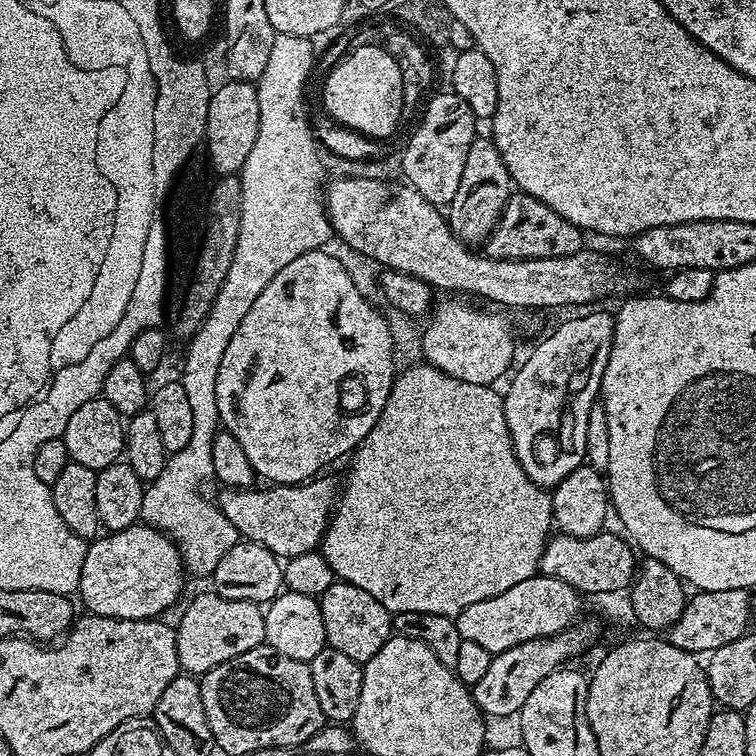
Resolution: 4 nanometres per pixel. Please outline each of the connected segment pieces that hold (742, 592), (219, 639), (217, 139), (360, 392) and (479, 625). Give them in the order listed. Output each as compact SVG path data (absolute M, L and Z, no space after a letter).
M745 588L709 592L693 591L687 597L678 620L667 629L668 643L681 648L684 652L707 654L718 650L718 646L726 646L727 643L734 642L734 639L744 636L749 629L750 596L751 593Z
M205 590L185 606L175 629L181 669L200 678L214 670L214 666L222 666L222 662L230 662L230 658L238 658L238 654L246 654L246 650L254 650L265 643L264 608L252 600L231 600Z
M225 79L224 85L213 91L206 114L206 130L202 141L203 151L208 151L208 164L216 171L217 177L236 176L240 167L246 162L246 154L250 154L250 146L254 146L254 138L258 136L258 94L256 84L247 80Z
M328 250L307 252L294 258L294 262L282 266L278 274L268 279L262 294L254 298L246 318L242 318L238 330L234 330L234 338L230 338L226 354L222 354L222 366L218 366L216 393L220 423L223 431L238 438L246 458L250 458L250 466L261 481L272 484L303 484L317 474L323 473L327 469L324 467L334 463L339 456L347 457L356 451L356 447L364 441L366 434L370 434L370 430L378 422L386 406L386 398L390 396L392 381L397 375L396 356L392 353L392 328L388 325L387 318L360 293L359 286L352 281L351 274L344 269L344 264L338 257L331 256Z
M537 574L526 578L526 582L510 586L510 590L502 590L502 594L494 594L494 598L482 598L482 602L474 602L474 606L466 606L466 610L459 612L454 619L463 640L475 642L495 654L569 628L581 615L580 600L581 593L566 582Z

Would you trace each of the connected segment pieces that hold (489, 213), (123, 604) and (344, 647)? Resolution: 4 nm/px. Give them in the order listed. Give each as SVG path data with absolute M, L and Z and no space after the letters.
M490 138L473 140L466 150L466 166L462 166L462 178L454 198L446 205L446 219L450 230L469 246L483 245L488 235L496 229L506 202L514 195L514 185L498 146Z
M137 522L117 532L97 535L88 544L78 597L94 616L151 620L163 617L164 611L179 598L184 579L184 564L175 542L157 528Z
M336 580L324 593L318 597L322 610L322 626L326 626L327 647L338 650L341 654L354 658L354 662L365 664L393 635L393 613L373 598L366 594L366 590L358 590L358 586L350 586L345 580Z

